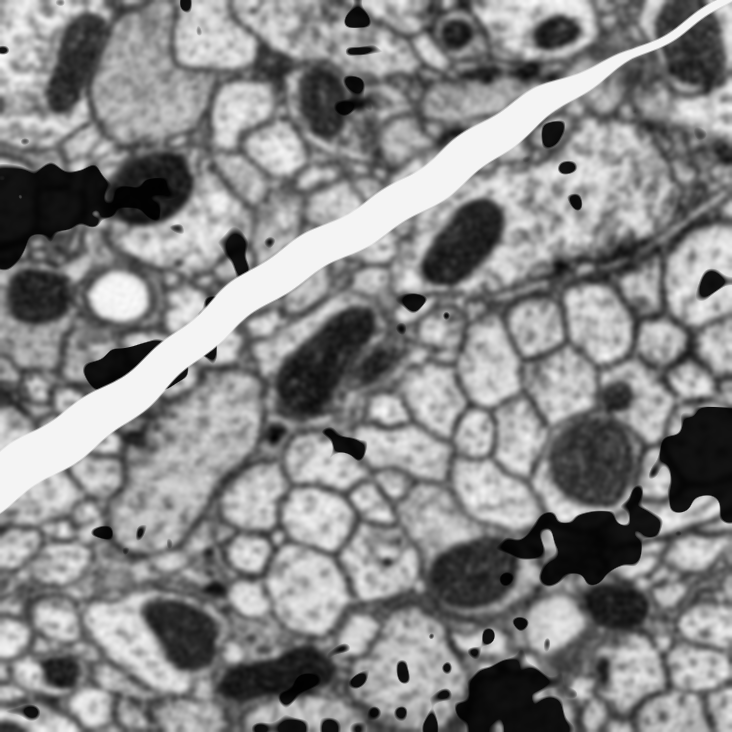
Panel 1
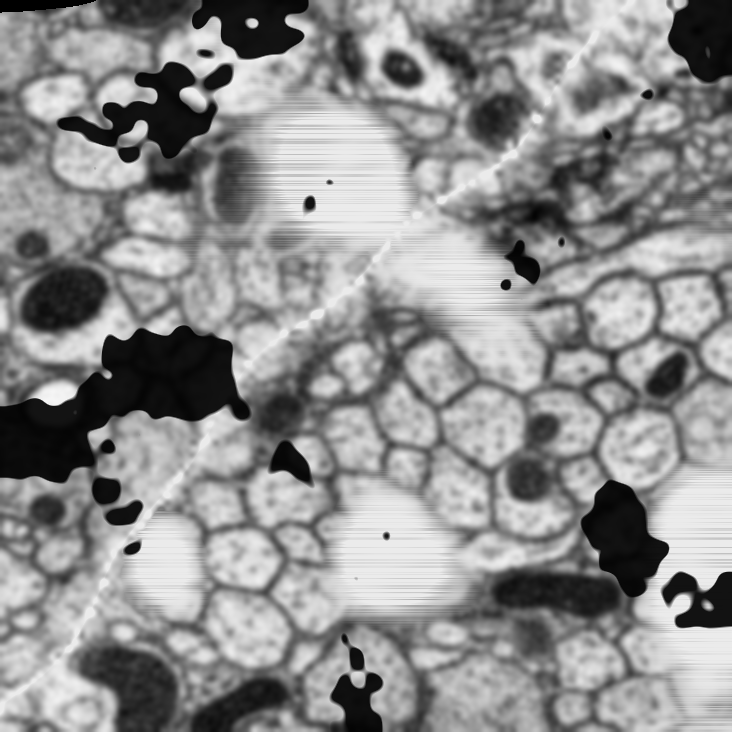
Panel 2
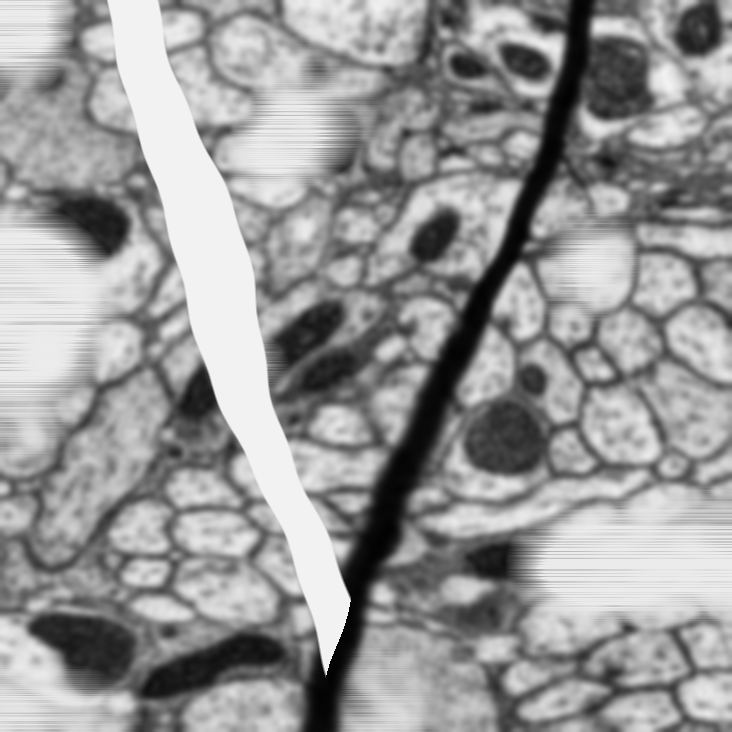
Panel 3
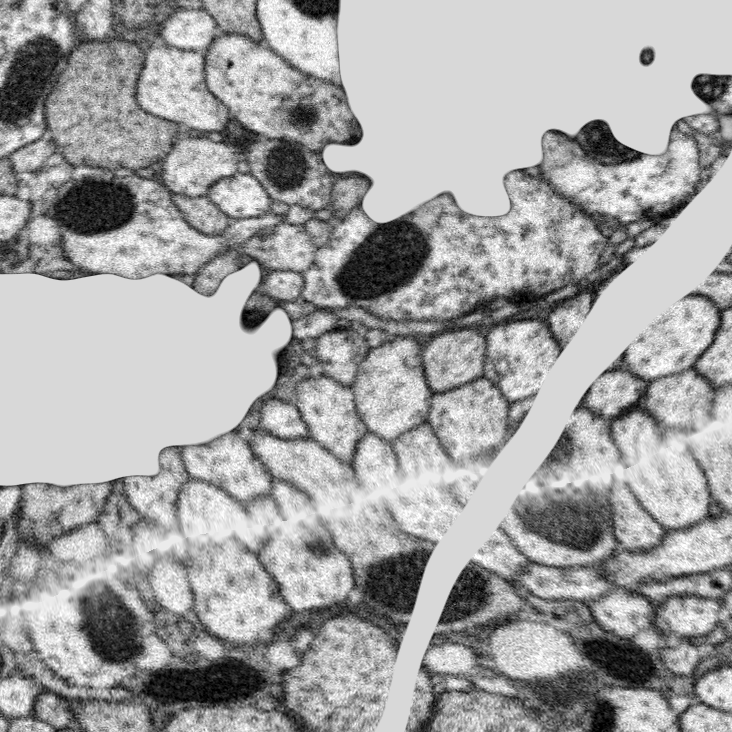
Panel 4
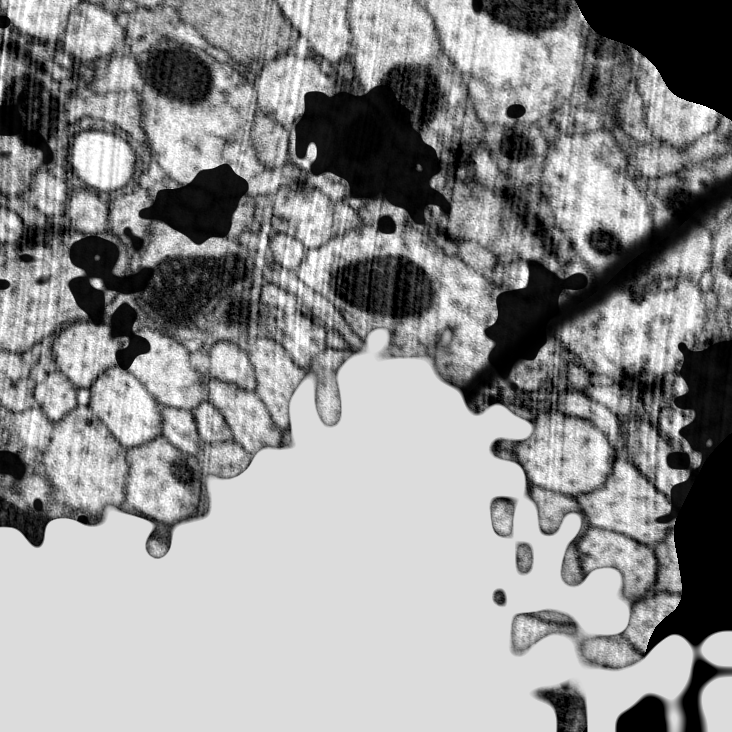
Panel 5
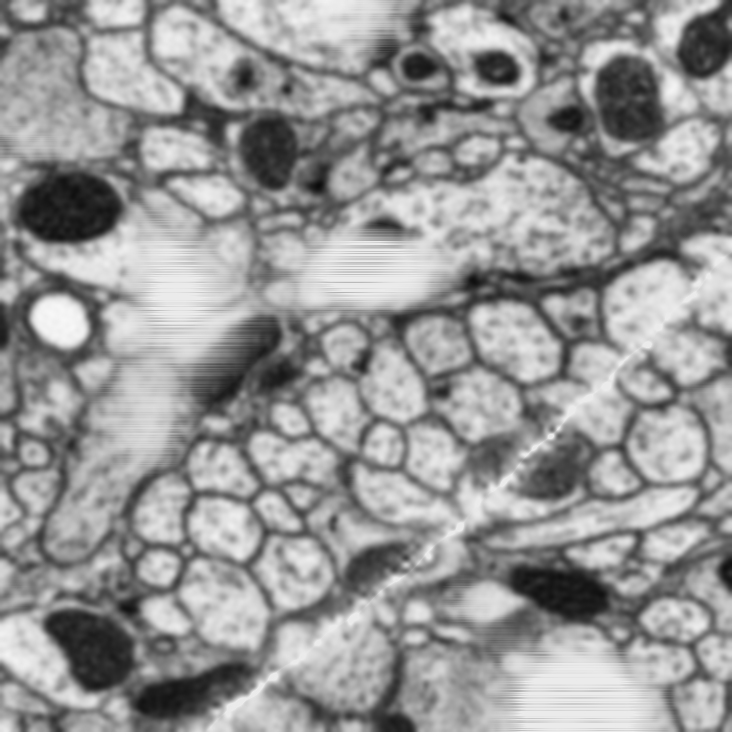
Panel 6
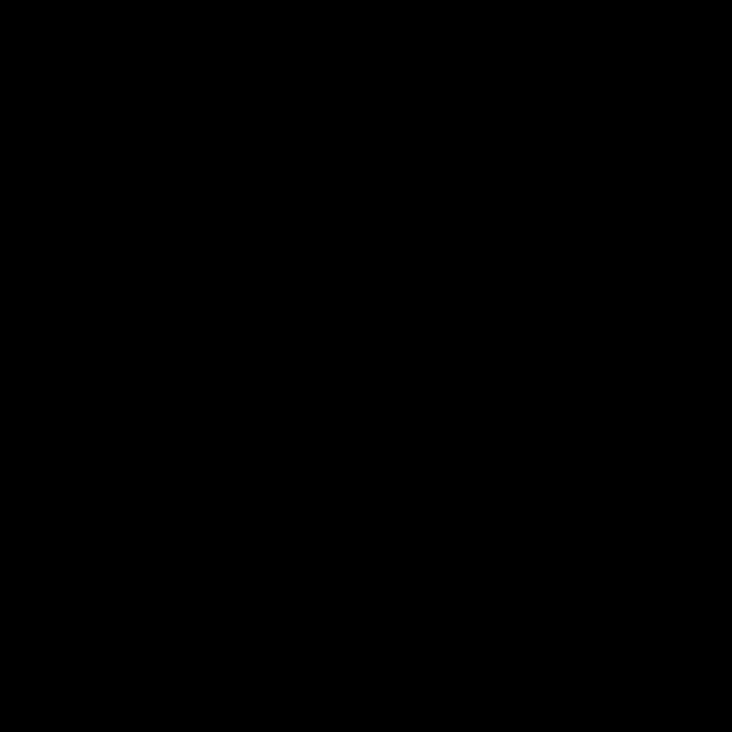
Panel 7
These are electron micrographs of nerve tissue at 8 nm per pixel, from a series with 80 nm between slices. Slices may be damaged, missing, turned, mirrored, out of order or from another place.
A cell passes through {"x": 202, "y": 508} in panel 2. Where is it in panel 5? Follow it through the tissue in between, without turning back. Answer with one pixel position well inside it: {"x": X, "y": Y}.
{"x": 161, "y": 363}

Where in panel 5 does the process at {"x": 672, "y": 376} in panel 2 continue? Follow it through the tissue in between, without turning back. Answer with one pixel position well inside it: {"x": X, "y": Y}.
{"x": 554, "y": 515}

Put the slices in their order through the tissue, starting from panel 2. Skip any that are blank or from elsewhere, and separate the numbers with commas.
2, 3, 6, 1, 4, 5

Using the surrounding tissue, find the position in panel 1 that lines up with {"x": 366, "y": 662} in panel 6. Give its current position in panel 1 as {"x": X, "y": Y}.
{"x": 429, "y": 682}

